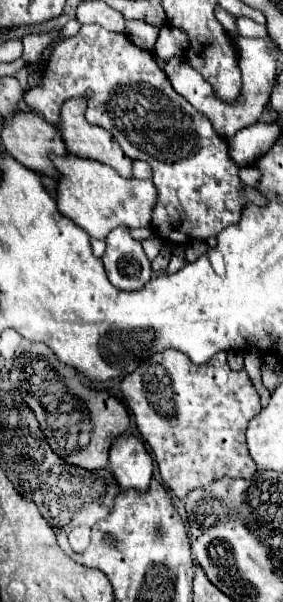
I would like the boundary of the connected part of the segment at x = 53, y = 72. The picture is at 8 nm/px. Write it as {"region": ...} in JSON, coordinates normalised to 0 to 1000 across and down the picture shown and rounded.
{"region":[[[297,42],[276,61],[198,71],[184,98],[155,111],[141,141],[106,148],[85,158],[85,168],[113,188],[148,191],[170,204],[198,208],[212,198],[219,171],[247,161],[304,161],[304,151],[332,154],[332,161],[311,164],[311,204],[396,218],[431,251],[459,264],[502,264],[537,277],[537,304],[558,311],[558,337],[544,341],[537,377],[572,400],[728,400],[735,394],[763,394],[792,377],[834,370],[855,357],[855,344],[940,341],[940,327],[919,317],[898,317],[848,301],[848,277],[813,264],[806,238],[756,218],[742,198],[728,198],[728,191],[686,181],[643,158],[608,148],[587,121],[558,111],[537,88],[481,78],[438,55],[396,55],[353,42]]]}

